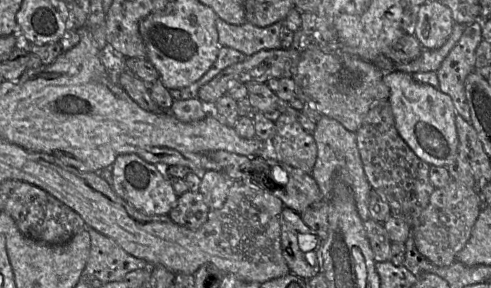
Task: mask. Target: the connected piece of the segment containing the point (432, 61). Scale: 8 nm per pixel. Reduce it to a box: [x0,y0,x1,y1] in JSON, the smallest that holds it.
[395,25,467,74]

